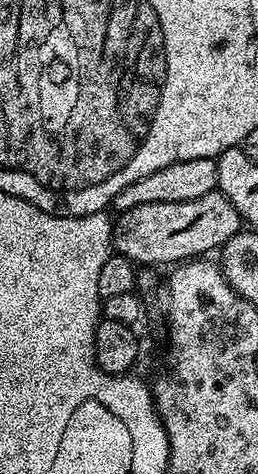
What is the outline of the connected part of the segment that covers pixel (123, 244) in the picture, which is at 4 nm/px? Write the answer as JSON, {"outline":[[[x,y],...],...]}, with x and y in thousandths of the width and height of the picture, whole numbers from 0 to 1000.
{"outline":[[[841,403],[783,411],[783,420],[721,420],[721,428],[550,428],[550,437],[504,437],[504,445],[461,451],[434,477],[434,523],[469,542],[543,563],[678,561],[733,546],[775,546],[826,525],[849,527],[911,492],[934,489],[938,468],[922,445]]]}

